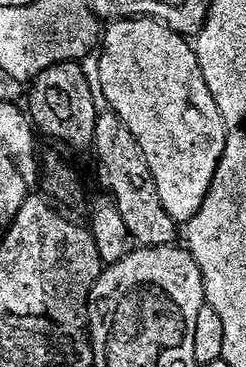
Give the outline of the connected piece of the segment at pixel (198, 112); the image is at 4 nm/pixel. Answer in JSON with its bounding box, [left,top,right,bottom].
[95,20,225,222]

